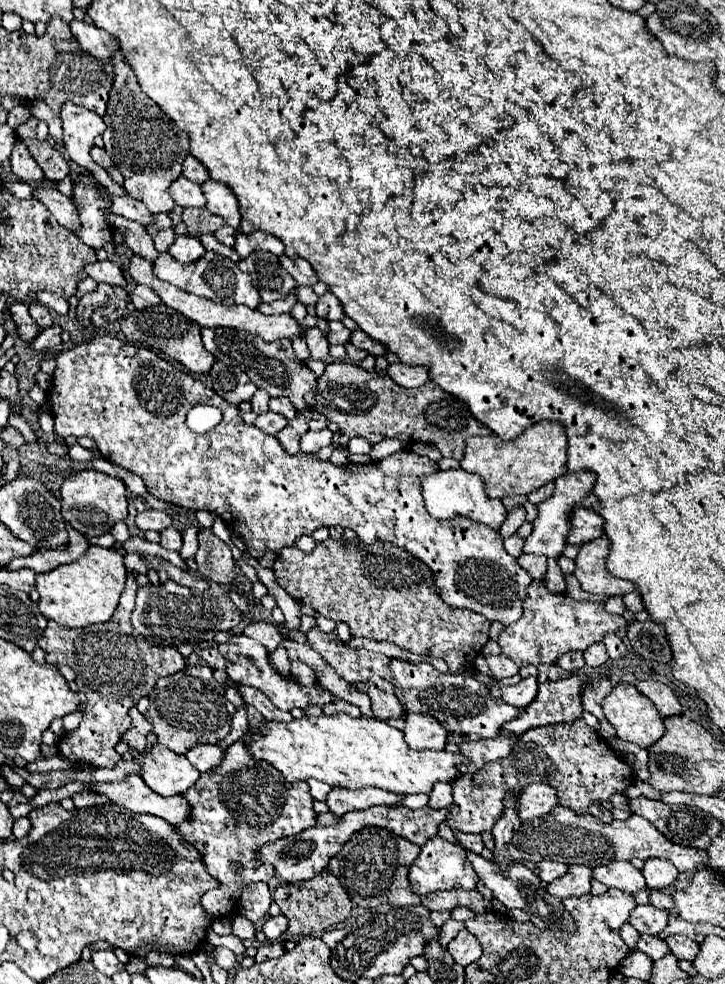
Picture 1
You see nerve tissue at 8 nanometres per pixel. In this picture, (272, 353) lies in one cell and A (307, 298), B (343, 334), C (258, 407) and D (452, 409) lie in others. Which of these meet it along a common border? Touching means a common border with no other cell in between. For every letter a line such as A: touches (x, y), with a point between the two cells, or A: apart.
A: apart
B: apart
C: touches (266, 391)
D: touches (309, 391)

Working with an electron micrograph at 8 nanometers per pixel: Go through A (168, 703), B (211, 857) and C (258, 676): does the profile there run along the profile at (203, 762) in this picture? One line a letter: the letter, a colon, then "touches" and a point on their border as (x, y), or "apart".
A: touches (200, 744)
B: touches (217, 765)
C: apart

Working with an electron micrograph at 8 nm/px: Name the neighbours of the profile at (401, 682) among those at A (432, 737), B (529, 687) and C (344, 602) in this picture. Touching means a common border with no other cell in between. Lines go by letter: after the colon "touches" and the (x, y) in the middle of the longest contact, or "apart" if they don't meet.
A: touches (432, 717)
B: touches (500, 698)
C: touches (460, 673)

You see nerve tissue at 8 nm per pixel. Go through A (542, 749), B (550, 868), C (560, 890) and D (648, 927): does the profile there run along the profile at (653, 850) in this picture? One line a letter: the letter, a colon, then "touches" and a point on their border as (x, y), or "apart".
A: touches (571, 809)
B: touches (554, 859)
C: touches (581, 865)
D: apart

